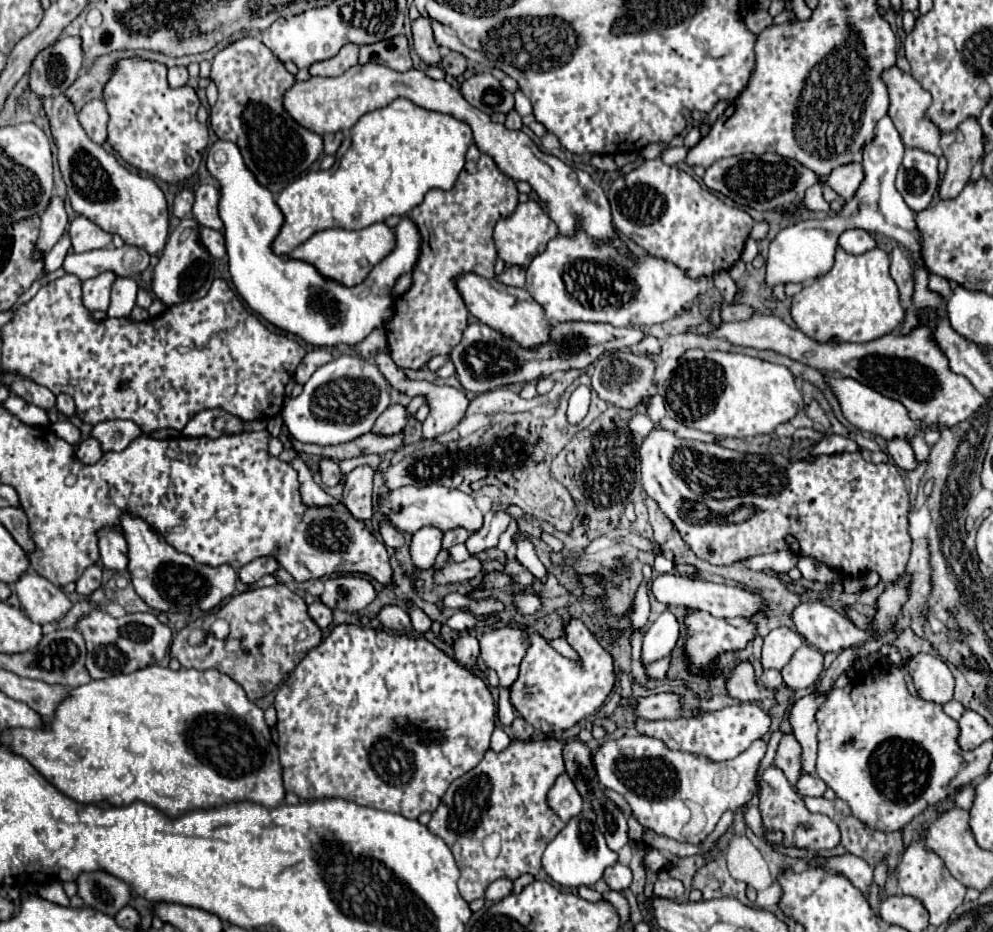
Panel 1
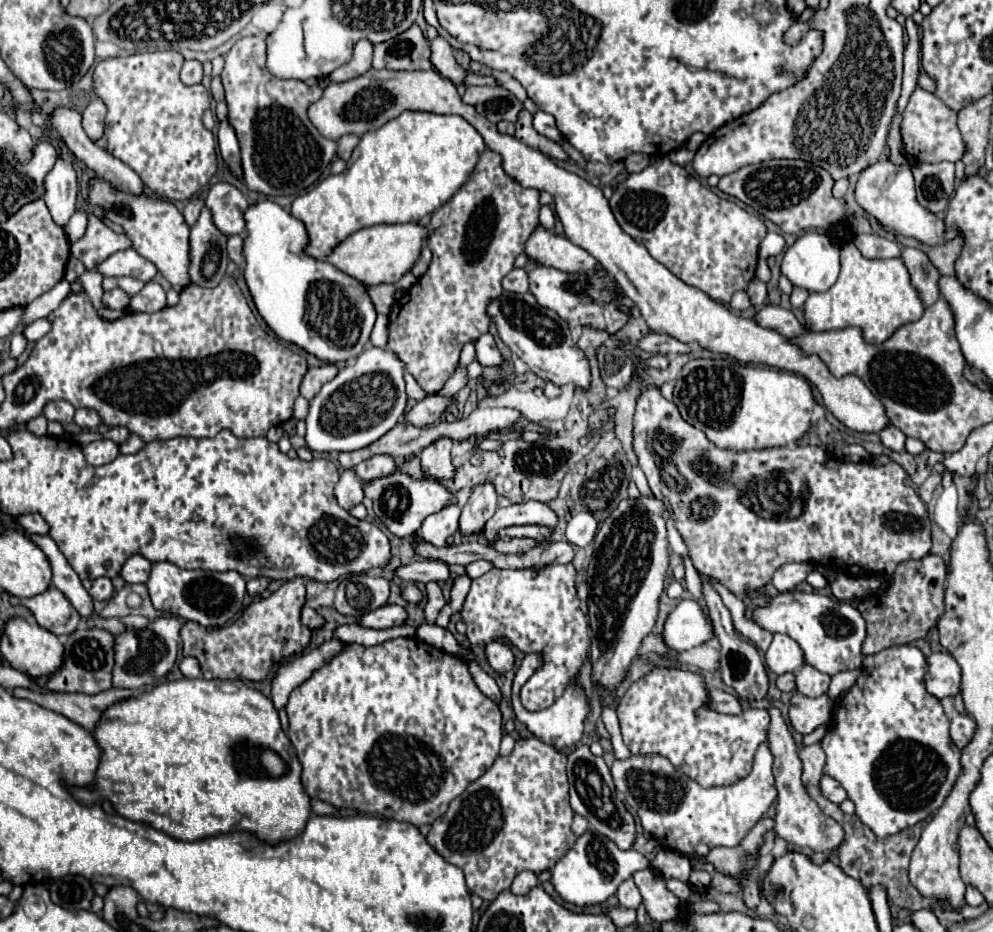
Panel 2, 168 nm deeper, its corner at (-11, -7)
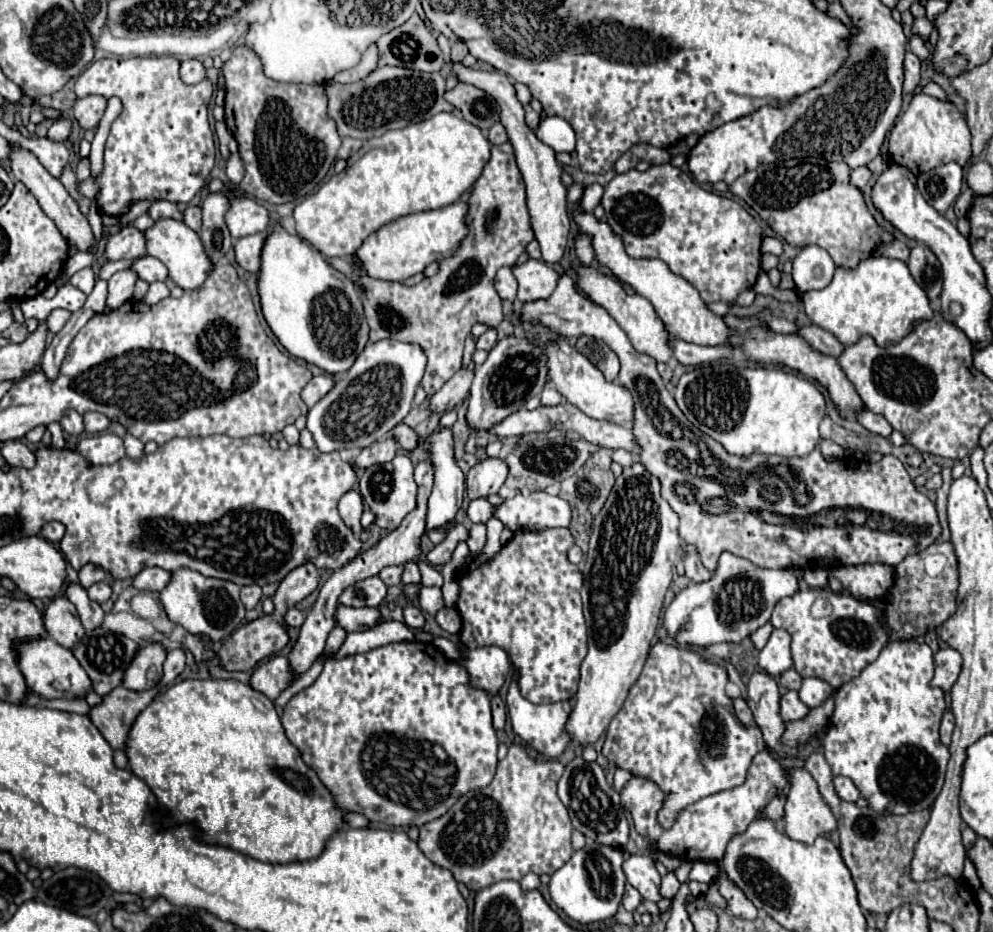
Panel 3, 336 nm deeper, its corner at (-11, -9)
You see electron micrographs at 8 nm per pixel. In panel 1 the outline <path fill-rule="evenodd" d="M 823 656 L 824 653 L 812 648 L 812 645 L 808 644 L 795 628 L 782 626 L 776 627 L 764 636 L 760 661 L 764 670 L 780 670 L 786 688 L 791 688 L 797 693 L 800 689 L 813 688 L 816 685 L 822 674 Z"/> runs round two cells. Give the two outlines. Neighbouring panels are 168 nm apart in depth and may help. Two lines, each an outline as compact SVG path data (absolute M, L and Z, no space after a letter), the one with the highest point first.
M782 626L768 632L764 636L760 657L763 669L783 670L803 642L805 642L803 636L800 636L795 628Z
M803 642L793 654L791 661L780 670L786 688L791 688L795 693L806 687L813 688L822 674L823 656L823 652L812 648L808 642Z

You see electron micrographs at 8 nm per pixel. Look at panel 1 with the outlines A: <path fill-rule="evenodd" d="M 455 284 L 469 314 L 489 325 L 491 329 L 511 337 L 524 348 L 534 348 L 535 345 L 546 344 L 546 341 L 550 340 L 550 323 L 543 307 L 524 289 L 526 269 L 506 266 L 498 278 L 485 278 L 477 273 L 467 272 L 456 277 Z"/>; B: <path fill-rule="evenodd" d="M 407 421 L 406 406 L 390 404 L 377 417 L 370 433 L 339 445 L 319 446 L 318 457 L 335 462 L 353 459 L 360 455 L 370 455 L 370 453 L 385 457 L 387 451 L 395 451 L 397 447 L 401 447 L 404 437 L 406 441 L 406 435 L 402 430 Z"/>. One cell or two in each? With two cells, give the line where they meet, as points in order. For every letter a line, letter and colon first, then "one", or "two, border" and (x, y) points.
A: two, border (497, 280), (510, 285), (523, 288)
B: two, border (370, 433), (381, 433), (384, 436), (396, 432), (403, 433)

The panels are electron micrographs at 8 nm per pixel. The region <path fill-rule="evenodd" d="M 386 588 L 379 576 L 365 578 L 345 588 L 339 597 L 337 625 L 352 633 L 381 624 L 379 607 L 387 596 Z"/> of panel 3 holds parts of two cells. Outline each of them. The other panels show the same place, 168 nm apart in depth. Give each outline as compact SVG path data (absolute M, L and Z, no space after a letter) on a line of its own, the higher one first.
M379 576L365 578L345 588L339 604L352 608L380 607L387 596L386 588L386 583Z
M339 604L337 608L337 625L347 633L369 630L382 621L379 607L352 608Z

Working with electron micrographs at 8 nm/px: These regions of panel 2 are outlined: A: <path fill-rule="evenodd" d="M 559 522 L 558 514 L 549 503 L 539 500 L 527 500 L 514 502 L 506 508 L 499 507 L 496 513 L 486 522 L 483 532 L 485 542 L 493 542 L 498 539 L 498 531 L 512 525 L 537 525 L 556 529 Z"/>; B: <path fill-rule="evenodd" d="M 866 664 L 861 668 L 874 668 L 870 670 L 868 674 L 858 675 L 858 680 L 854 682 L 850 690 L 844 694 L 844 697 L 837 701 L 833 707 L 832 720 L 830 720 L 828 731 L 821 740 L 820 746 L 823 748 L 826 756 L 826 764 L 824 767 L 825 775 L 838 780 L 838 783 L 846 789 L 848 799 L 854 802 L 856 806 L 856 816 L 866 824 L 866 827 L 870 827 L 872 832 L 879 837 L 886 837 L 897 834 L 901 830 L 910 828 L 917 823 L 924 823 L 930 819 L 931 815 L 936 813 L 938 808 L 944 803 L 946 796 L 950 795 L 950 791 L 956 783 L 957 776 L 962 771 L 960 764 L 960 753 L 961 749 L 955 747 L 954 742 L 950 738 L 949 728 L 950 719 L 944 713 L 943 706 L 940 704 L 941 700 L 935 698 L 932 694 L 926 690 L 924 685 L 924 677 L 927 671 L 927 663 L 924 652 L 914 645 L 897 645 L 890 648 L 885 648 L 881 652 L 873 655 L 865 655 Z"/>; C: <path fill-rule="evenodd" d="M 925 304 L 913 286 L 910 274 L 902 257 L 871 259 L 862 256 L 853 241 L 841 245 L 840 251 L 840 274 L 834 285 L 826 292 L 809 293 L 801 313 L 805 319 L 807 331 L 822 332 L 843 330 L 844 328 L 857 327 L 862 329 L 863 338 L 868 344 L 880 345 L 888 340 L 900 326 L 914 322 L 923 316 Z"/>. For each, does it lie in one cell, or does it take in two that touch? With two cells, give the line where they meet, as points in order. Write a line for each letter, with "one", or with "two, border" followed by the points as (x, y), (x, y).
A: one
B: one
C: one

